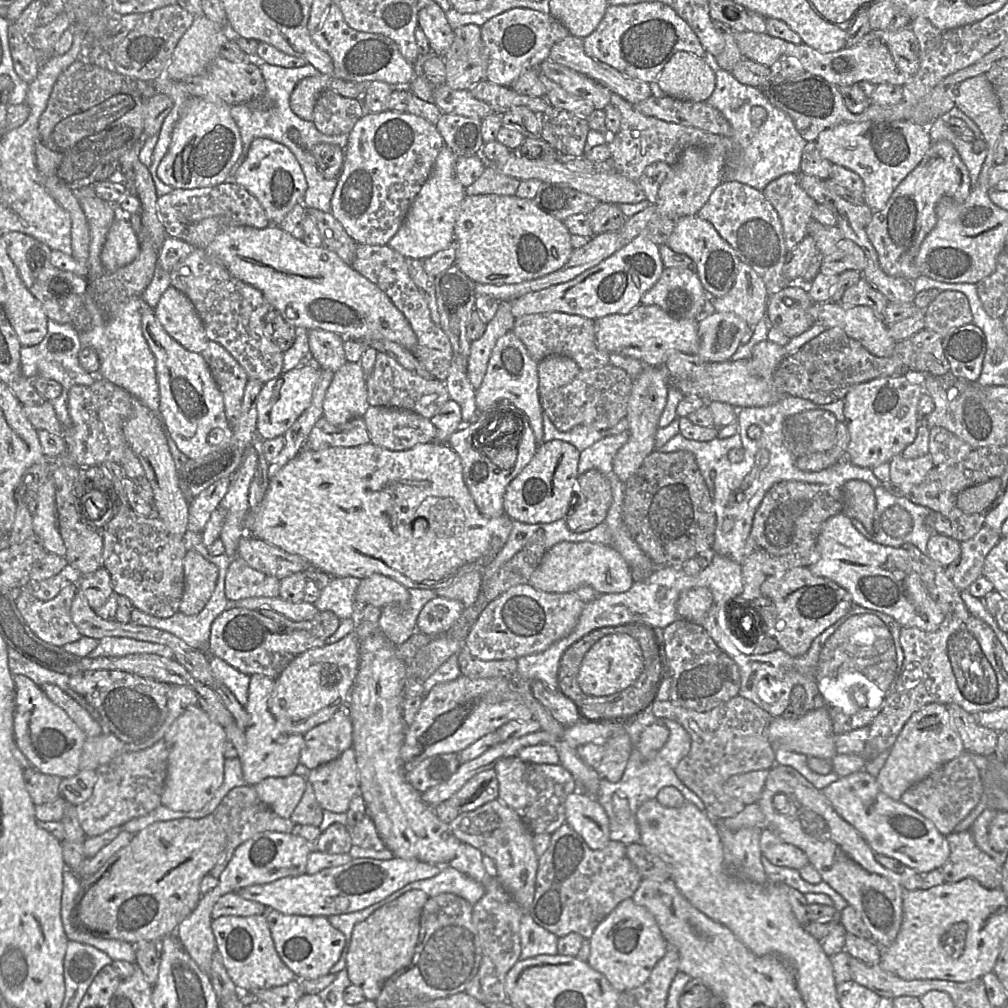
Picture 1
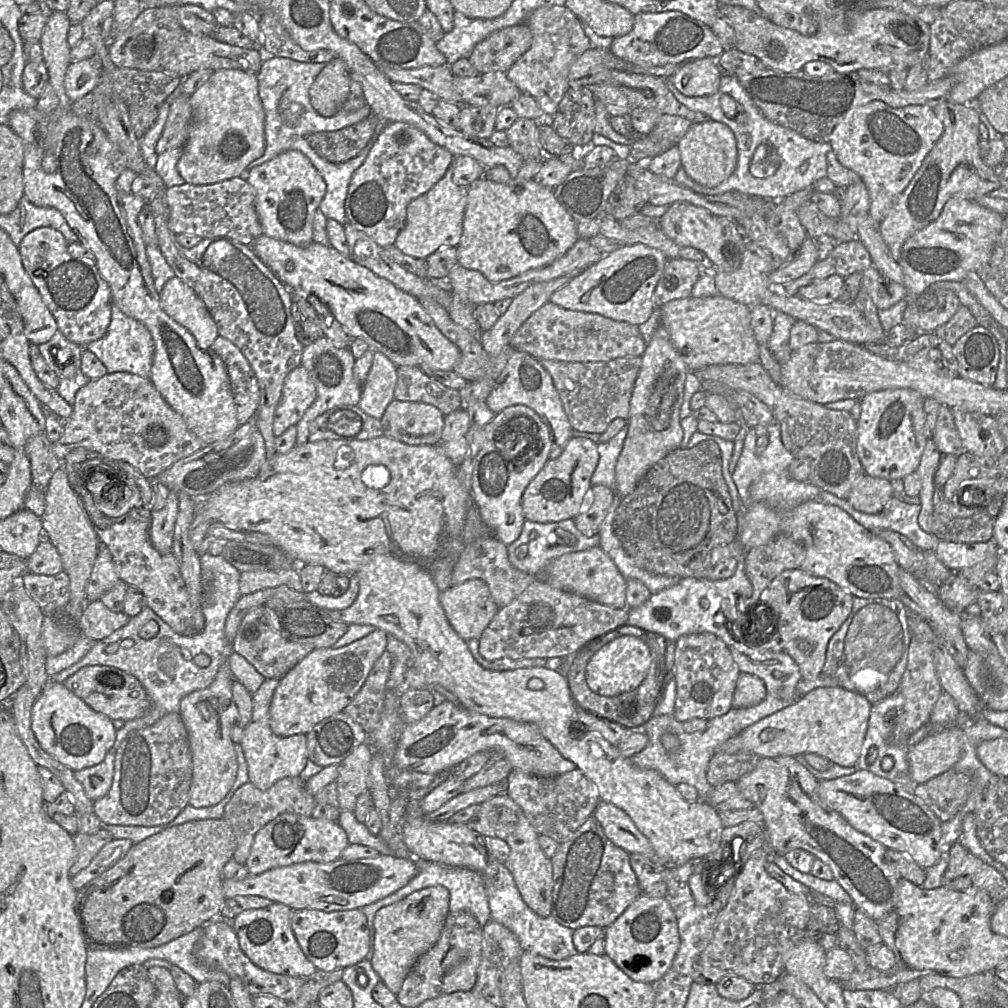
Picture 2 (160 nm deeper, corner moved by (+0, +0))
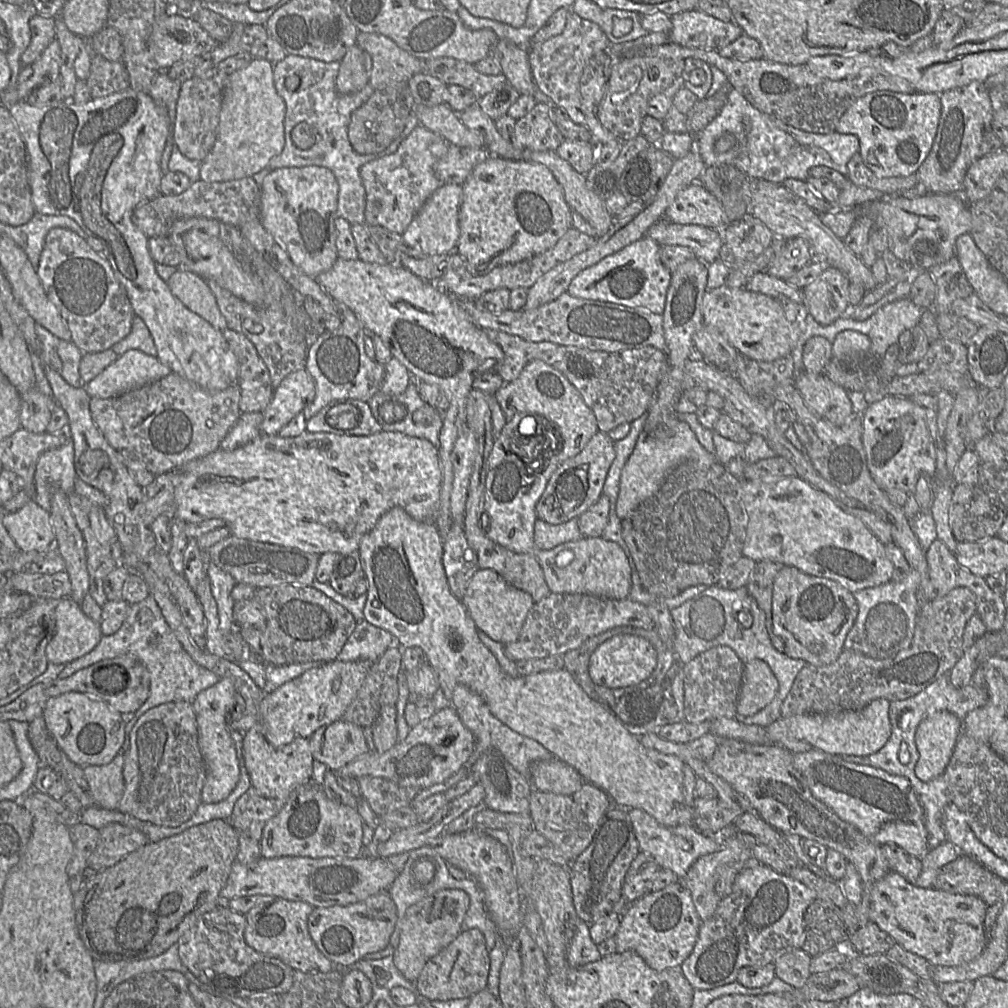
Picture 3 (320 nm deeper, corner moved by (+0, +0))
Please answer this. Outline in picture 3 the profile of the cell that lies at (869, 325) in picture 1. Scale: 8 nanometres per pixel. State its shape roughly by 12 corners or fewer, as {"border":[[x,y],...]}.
{"border":[[756,273],[745,289],[803,305],[802,290],[768,274]]}

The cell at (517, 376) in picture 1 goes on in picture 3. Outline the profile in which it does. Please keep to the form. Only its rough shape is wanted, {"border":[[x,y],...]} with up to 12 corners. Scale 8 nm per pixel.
{"border":[[528,363],[494,396],[506,420],[526,412],[554,424],[559,465],[599,432],[561,372]]}

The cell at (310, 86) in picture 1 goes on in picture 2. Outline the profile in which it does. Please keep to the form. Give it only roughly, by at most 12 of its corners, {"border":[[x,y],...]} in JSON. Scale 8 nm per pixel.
{"border":[[334,58],[309,88],[311,105],[332,117],[349,98],[346,63]]}

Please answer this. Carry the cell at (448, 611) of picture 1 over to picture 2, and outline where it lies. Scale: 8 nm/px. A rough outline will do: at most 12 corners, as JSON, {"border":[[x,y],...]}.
{"border":[[480,579],[439,599],[466,641],[479,640],[500,609]]}

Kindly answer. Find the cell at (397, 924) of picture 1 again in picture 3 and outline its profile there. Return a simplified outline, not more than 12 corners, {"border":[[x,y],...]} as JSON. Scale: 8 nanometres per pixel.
{"border":[[444,889],[407,909],[396,968],[416,982],[458,936],[469,903]]}

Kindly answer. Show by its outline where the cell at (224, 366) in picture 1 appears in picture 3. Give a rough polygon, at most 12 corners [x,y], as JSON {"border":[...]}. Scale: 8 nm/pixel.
{"border":[[243,334],[223,336],[238,362],[240,412],[263,413],[275,390]]}

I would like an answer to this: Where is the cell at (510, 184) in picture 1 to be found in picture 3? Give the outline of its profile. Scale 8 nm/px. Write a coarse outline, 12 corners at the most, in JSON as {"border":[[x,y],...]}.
{"border":[[537,103],[518,119],[516,150],[556,151],[564,138],[551,105]]}

